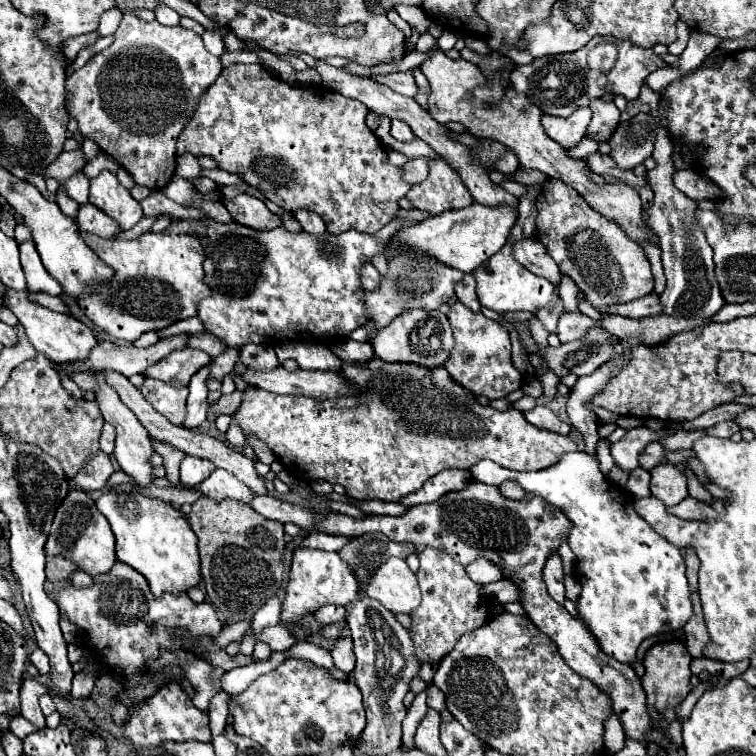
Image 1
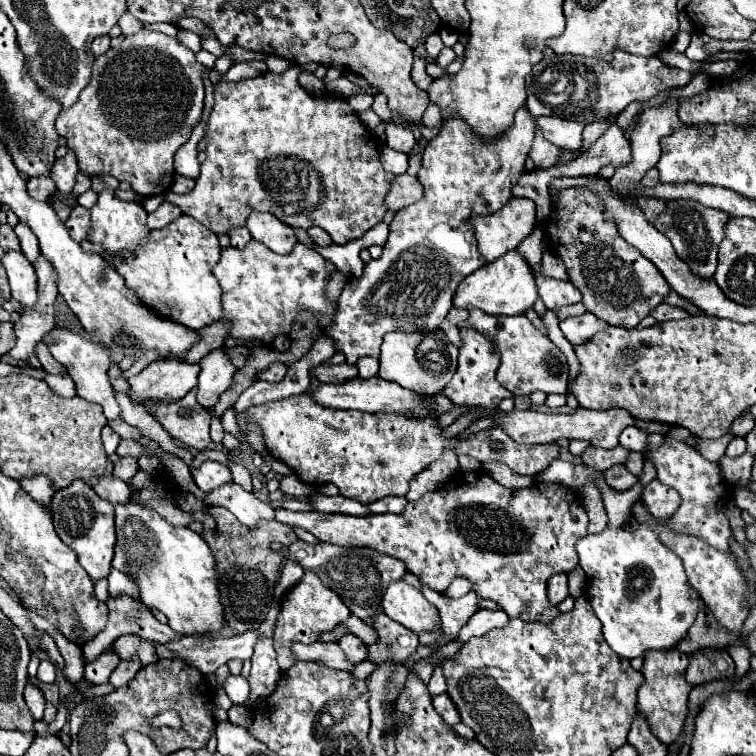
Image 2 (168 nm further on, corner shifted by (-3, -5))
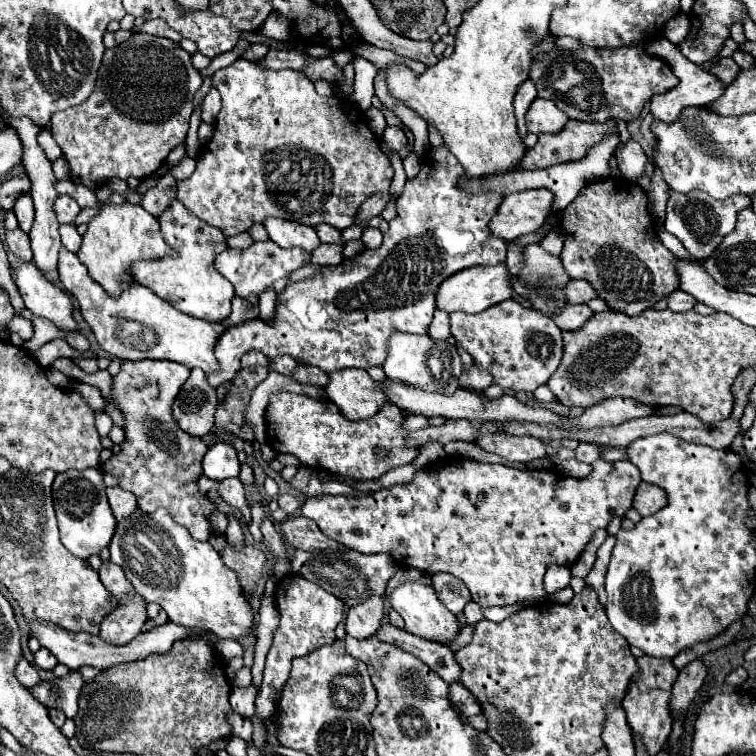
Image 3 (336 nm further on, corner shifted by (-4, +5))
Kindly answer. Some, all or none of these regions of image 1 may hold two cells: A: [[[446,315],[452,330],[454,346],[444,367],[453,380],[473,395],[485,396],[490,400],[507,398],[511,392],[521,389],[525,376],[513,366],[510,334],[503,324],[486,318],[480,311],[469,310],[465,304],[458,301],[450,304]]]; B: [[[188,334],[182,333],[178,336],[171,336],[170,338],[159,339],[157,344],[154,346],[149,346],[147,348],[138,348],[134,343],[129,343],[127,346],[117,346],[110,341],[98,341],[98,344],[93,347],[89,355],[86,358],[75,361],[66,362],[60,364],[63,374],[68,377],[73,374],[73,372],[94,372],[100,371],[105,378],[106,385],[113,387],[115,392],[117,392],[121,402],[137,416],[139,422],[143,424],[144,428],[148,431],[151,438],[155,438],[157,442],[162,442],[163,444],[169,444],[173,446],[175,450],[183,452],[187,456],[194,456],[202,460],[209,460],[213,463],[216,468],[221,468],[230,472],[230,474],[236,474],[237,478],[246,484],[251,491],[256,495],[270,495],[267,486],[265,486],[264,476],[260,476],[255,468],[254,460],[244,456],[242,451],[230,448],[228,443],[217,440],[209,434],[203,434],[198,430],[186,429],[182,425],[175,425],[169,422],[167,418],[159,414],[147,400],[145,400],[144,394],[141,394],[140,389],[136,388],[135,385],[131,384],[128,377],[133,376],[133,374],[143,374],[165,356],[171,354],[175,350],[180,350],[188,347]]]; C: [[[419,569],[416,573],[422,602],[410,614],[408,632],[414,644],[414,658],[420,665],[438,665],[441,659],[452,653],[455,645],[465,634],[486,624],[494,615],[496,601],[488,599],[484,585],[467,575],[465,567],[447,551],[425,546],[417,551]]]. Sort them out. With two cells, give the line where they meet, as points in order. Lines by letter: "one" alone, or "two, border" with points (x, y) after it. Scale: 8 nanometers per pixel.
A: one
B: two, border (100, 371), (104, 368), (115, 369), (127, 377)
C: one

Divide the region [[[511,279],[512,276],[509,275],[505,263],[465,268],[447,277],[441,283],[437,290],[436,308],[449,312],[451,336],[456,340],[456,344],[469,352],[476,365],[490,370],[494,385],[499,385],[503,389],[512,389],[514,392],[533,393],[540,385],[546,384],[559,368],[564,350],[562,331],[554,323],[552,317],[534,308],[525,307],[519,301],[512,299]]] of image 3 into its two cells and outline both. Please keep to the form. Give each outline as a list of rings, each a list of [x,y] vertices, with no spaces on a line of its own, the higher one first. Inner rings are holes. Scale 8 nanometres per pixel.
[[[507,264],[495,266],[476,265],[473,268],[465,268],[461,272],[447,277],[437,290],[436,308],[448,311],[449,314],[456,311],[464,313],[481,313],[501,301],[511,299],[513,289],[511,288],[512,276],[508,273]]]
[[[512,298],[481,313],[451,313],[450,331],[456,344],[469,352],[476,365],[490,370],[494,385],[514,392],[535,392],[549,381],[563,358],[562,331],[552,317],[525,307]]]

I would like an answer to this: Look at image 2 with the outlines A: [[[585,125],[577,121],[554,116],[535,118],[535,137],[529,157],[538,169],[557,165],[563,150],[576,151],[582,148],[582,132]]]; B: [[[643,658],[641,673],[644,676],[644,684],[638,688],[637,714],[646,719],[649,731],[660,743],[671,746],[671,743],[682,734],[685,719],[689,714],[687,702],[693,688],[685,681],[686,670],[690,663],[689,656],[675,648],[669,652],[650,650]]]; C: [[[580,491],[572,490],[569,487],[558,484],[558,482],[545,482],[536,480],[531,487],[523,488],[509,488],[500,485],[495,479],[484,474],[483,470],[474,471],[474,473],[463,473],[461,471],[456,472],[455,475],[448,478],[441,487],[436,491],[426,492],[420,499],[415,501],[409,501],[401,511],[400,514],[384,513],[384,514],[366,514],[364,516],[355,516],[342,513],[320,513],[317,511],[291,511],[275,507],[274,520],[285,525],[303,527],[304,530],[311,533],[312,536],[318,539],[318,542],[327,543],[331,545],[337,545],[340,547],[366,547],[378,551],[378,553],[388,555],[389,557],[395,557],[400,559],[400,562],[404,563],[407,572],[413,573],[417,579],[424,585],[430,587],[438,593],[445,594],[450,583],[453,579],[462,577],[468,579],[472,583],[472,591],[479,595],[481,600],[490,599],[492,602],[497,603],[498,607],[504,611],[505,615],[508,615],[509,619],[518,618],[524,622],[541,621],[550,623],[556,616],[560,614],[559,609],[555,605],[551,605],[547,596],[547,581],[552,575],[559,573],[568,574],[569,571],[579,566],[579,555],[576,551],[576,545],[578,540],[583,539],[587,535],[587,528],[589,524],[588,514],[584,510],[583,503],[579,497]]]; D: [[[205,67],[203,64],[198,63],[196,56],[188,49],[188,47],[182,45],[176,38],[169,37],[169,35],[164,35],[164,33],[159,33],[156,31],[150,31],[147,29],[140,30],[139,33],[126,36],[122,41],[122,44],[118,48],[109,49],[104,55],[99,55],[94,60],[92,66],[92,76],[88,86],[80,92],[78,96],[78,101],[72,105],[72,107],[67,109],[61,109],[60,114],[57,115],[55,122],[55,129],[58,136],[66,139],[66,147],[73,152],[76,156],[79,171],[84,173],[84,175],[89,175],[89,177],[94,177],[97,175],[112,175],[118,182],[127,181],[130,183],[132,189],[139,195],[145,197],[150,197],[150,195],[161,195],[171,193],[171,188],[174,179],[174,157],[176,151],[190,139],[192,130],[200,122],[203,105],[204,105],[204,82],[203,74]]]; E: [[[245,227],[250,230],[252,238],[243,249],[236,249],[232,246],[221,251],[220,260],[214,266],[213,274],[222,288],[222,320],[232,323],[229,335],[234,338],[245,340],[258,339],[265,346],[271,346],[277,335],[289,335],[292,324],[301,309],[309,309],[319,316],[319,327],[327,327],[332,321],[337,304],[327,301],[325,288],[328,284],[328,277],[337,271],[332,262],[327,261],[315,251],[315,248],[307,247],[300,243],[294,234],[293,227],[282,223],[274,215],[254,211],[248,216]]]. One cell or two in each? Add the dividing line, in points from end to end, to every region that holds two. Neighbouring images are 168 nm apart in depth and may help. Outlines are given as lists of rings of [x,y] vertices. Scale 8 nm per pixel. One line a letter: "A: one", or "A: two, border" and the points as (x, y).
A: two, border (536, 129), (550, 142), (563, 149)
B: one
C: one
D: one
E: two, border (253, 239), (265, 244), (278, 254), (290, 252), (298, 241)

